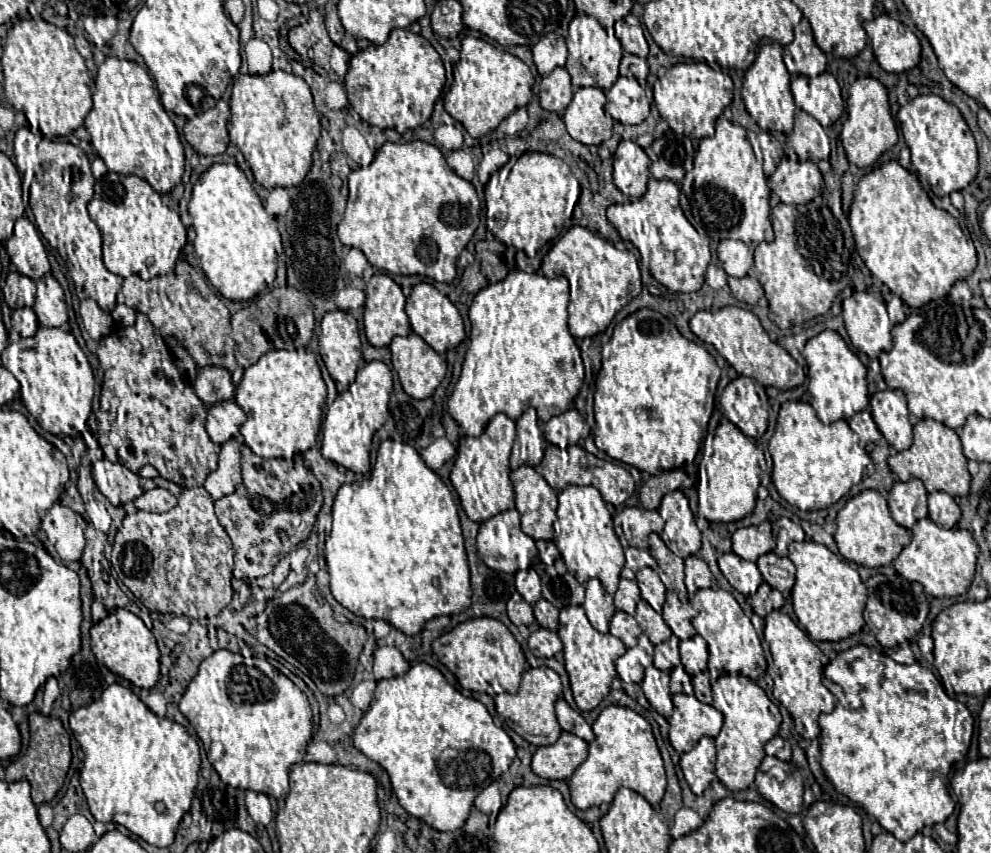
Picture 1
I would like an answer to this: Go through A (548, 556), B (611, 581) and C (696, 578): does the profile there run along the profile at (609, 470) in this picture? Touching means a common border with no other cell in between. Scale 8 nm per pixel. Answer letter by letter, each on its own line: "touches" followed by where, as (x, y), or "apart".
A: apart
B: touches (586, 485)
C: apart

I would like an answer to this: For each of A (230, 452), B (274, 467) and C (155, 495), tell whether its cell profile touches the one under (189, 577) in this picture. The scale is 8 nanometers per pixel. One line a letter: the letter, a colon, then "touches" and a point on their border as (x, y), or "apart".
A: touches (208, 493)
B: touches (225, 532)
C: touches (153, 511)

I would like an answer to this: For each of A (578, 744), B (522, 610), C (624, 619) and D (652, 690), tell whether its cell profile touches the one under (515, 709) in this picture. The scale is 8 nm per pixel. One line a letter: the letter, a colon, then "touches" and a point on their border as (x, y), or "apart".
A: touches (549, 744)
B: apart
C: apart
D: apart

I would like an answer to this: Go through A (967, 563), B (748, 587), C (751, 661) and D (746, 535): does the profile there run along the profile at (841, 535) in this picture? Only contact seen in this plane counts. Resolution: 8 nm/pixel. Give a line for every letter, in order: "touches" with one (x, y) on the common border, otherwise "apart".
A: touches (902, 548)
B: apart
C: apart
D: apart

